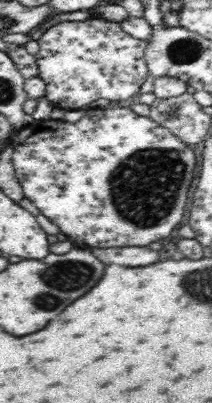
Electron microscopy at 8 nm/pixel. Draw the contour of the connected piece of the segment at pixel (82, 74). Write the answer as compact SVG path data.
M90 17L83 21L59 22L43 33L37 42L40 51L36 53L35 59L38 76L46 83L45 96L62 109L86 109L90 103L98 99L124 104L126 100L132 100L140 93L140 88L149 75L144 58L148 41L138 40L126 34L118 21Z

